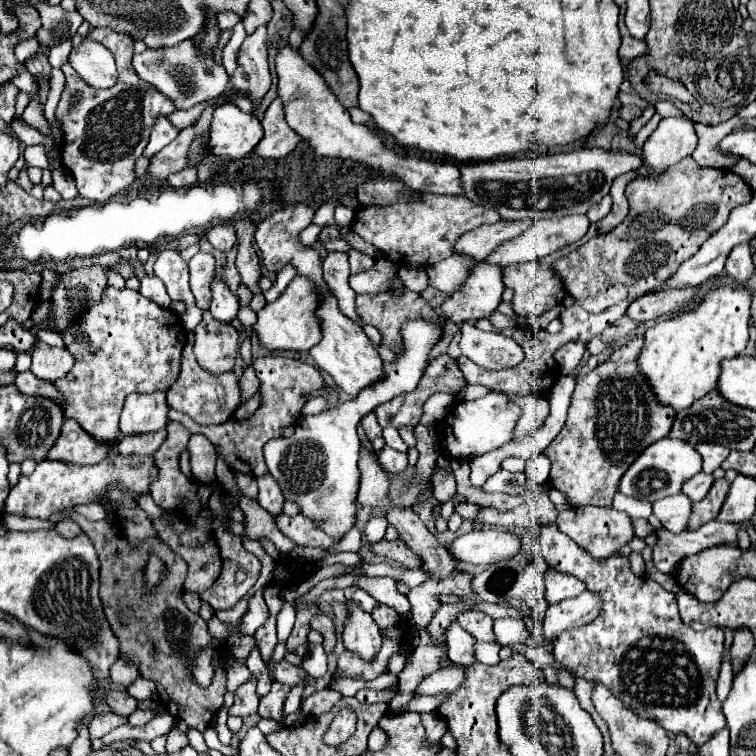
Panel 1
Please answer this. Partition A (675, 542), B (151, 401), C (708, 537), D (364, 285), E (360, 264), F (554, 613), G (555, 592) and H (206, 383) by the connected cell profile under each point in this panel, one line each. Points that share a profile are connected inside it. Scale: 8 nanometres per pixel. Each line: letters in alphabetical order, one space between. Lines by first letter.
A C
B
D
E
F
G
H

